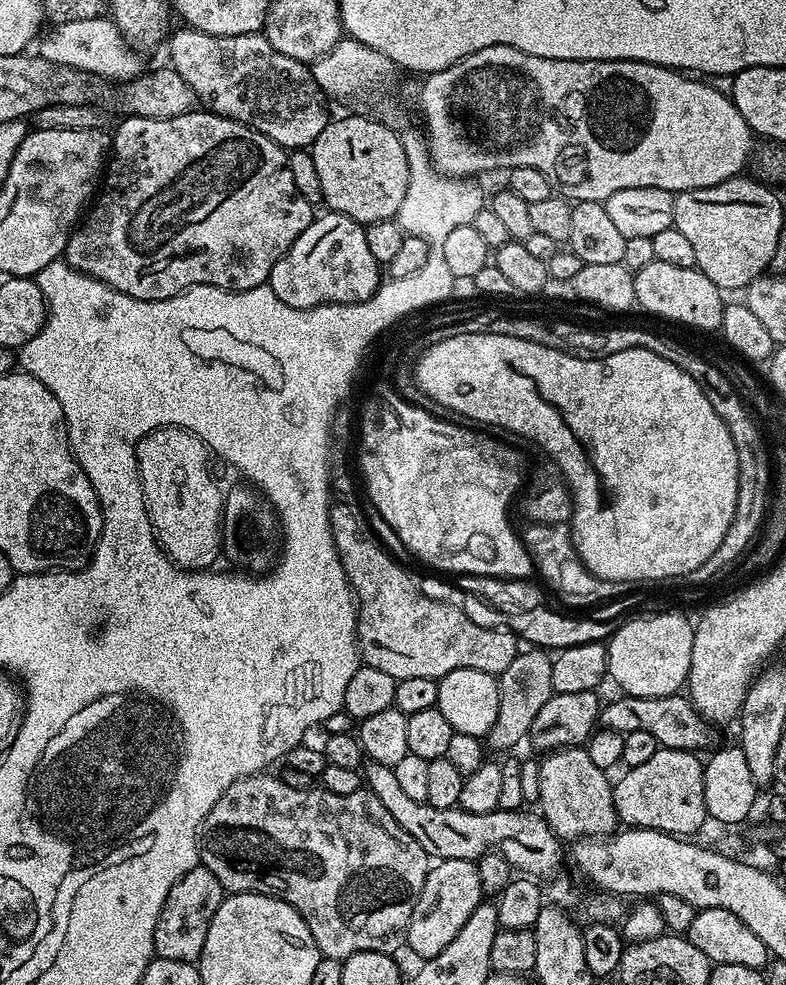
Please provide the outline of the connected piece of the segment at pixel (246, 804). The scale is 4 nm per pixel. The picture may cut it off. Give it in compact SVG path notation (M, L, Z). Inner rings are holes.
M257 774L242 778L230 785L218 798L214 810L210 810L210 814L204 820L203 828L198 833L200 864L210 869L214 878L218 878L218 882L222 882L222 886L229 893L257 892L263 896L277 896L279 900L285 900L287 904L294 906L294 910L298 910L306 926L310 926L310 934L314 934L314 942L321 957L343 962L350 954L358 954L362 950L395 953L397 951L395 948L399 944L401 947L407 941L410 914L414 914L414 906L422 894L422 886L428 877L430 857L426 850L402 828L397 813L386 810L379 798L369 790L361 790L354 794L330 794L319 786L295 788L294 785L287 784L276 776L268 775Z

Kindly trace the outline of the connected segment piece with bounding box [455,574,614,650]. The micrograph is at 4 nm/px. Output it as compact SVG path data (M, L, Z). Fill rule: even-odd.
M460 574L457 575L455 577L456 580L456 584L458 587L461 588L462 591L465 592L466 595L468 596L472 596L472 595L476 595L476 596L488 596L488 600L490 603L492 604L497 604L498 607L500 607L500 612L502 615L504 616L508 616L508 624L507 627L509 629L511 629L511 631L515 632L517 637L519 637L519 639L521 641L524 640L529 640L530 643L529 645L535 646L537 649L540 650L559 650L561 648L569 648L570 646L582 646L583 644L585 644L586 642L594 642L595 644L607 641L608 637L612 635L613 631L614 631L614 624L611 624L610 621L608 620L587 620L586 617L587 615L584 614L565 614L563 611L560 612L555 612L554 609L552 608L547 608L546 605L544 605L544 596L542 593L539 592L538 589L535 588L534 585L532 584L528 584L528 583L532 583L532 582L525 582L524 580L513 580L513 579L508 579L508 578L504 578L504 579L500 579L494 576L469 576L467 574ZM512 592L512 596L514 599L516 600L508 600L508 595L510 595Z

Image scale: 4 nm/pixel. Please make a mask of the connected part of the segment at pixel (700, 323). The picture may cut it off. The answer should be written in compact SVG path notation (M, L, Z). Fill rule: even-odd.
M652 260L650 266L642 266L636 277L636 304L656 316L669 316L676 324L693 324L704 332L717 331L722 322L725 297L720 296L716 285L709 284L708 279L701 276L699 268L675 268L667 262Z

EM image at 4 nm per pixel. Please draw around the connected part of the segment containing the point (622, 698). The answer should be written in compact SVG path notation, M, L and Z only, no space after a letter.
M627 694L617 695L617 700L612 700L600 709L599 727L609 728L615 732L633 732L634 730L646 730L656 739L657 745L662 748L674 750L686 750L687 752L703 753L703 748L711 749L712 732L709 721L698 714L698 710L692 705L687 695L655 696L654 698L642 698Z

